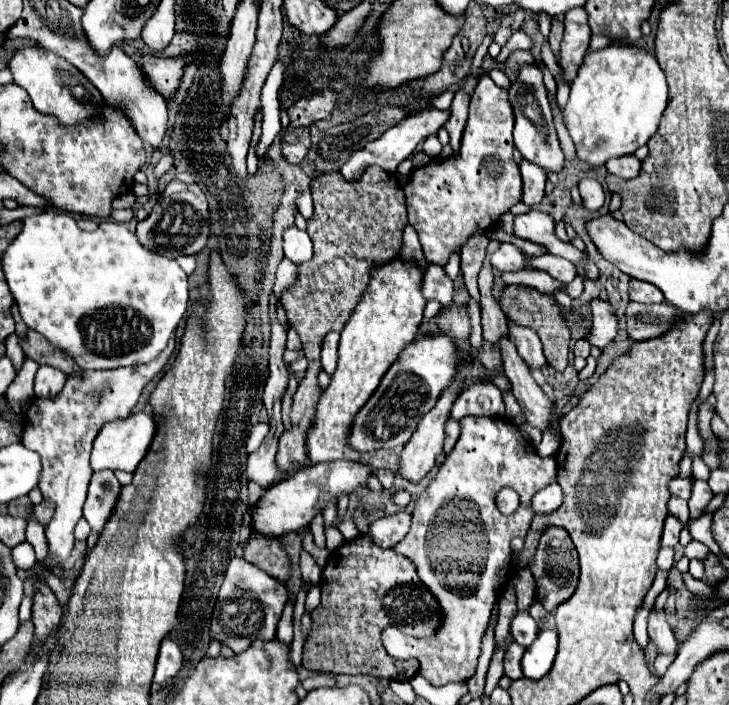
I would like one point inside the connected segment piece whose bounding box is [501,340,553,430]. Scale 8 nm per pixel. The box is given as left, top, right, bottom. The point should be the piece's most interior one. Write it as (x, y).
(537, 407)

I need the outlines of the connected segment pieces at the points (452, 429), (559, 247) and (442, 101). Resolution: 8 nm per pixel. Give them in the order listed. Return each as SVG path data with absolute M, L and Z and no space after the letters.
M447 420L445 424L445 454L449 454L459 438L459 432L461 432L461 426L459 426L459 420Z
M529 210L527 214L519 214L515 216L515 236L531 240L531 242L541 242L551 254L561 256L571 260L573 264L579 264L583 258L583 252L577 250L573 244L561 242L555 238L553 234L555 222L551 216L537 212L537 210Z
M448 90L438 96L431 98L430 103L437 109L447 110L450 108L454 96L455 92Z

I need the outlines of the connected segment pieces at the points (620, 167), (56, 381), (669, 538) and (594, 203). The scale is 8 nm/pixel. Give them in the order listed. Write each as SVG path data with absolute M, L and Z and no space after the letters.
M631 154L631 156L623 156L623 158L613 158L607 164L609 174L615 174L619 178L637 178L639 170L641 170L641 162Z
M41 366L35 376L35 396L39 398L53 398L57 396L65 386L67 374L63 370L53 366Z
M667 516L663 526L663 536L661 536L661 546L675 546L679 542L681 530L683 530L683 524L679 524L679 520L675 520L673 516Z
M591 178L581 180L579 182L579 192L581 192L581 198L583 198L583 206L589 212L597 212L605 202L603 188L601 188L601 184L597 180L591 180Z

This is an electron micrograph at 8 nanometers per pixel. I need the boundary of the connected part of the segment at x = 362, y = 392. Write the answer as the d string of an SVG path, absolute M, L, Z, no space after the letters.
M401 258L391 260L387 268L377 268L371 274L369 286L363 292L361 302L357 304L341 332L337 370L333 372L329 386L319 396L313 424L307 432L307 454L313 464L325 460L361 458L361 454L349 446L351 424L357 412L365 406L365 402L379 386L383 374L419 330L423 308L427 304L427 300L423 300L421 296L421 278L421 270L415 264L403 262Z

